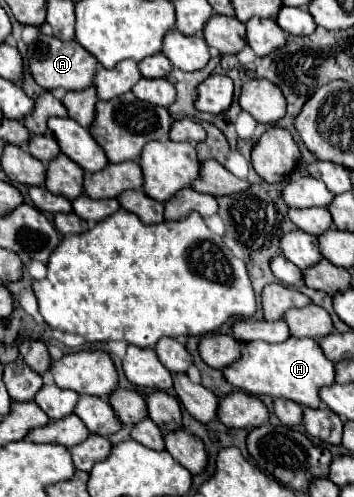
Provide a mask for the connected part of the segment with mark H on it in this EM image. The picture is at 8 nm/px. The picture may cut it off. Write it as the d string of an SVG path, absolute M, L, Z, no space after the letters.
M287 338L279 344L269 342L245 342L241 344L241 358L223 368L223 376L229 384L249 394L267 394L271 398L287 398L301 406L317 408L319 388L333 384L335 364L329 362L321 346L313 338Z

